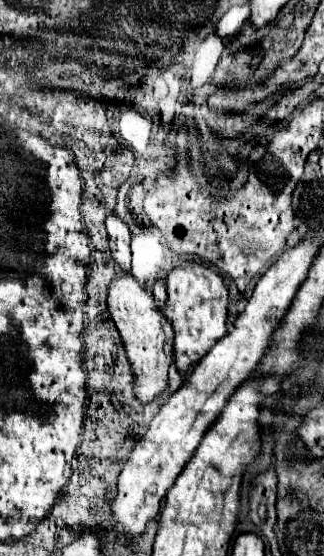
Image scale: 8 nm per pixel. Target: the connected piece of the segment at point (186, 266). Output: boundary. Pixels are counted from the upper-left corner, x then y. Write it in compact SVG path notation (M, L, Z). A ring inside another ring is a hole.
M183 263L167 277L167 305L163 315L175 333L175 367L181 377L189 375L193 365L227 333L229 289L221 275L201 263Z

